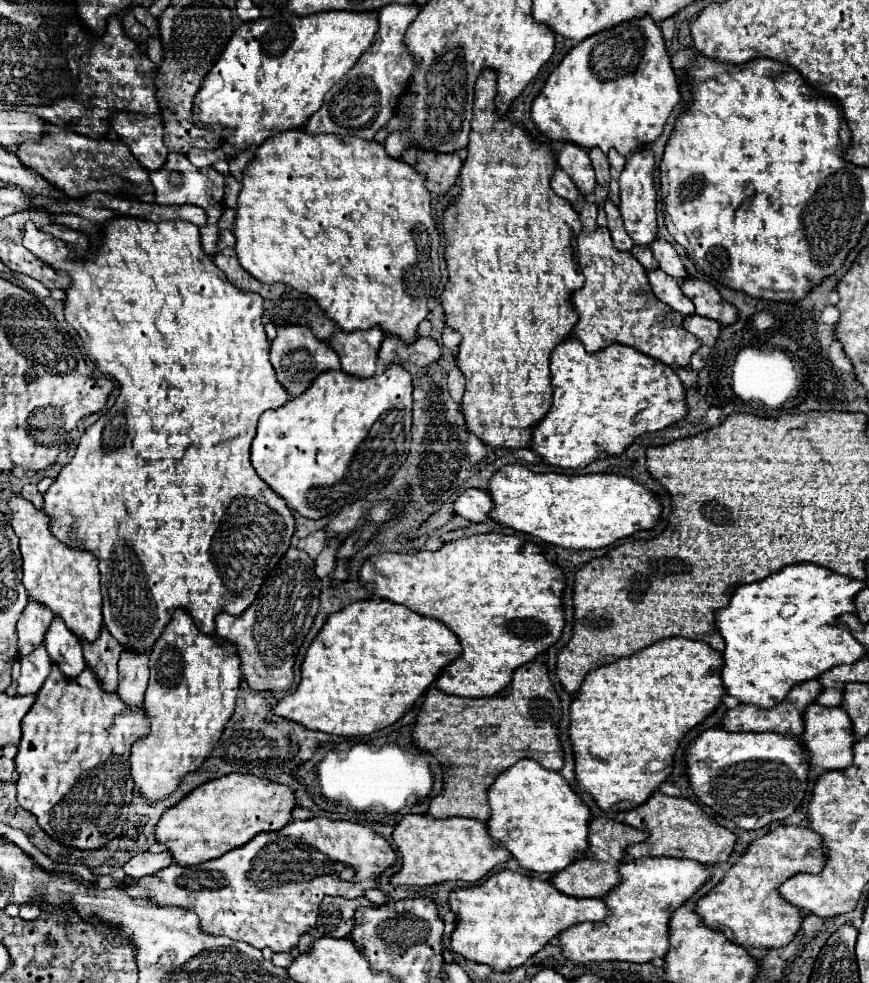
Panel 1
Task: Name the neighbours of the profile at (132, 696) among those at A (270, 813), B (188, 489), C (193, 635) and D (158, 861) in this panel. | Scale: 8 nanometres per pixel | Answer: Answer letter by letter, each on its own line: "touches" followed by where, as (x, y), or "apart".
A: apart
B: touches (134, 650)
C: touches (148, 679)
D: apart

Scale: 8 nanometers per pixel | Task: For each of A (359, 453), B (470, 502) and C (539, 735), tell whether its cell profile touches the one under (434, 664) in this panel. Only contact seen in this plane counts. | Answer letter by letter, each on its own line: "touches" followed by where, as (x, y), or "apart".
A: apart
B: apart
C: touches (425, 692)

